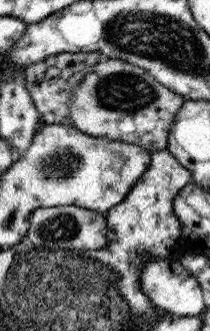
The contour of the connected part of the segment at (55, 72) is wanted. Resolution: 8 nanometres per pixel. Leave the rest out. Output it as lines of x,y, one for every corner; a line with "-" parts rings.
62,52
58,55
46,57
23,70
25,87
30,95
31,101
38,111
40,120
46,125
66,123
67,114
69,113
69,93
74,88
76,78
86,70
84,63
85,54

